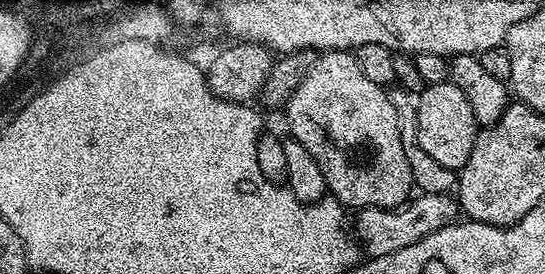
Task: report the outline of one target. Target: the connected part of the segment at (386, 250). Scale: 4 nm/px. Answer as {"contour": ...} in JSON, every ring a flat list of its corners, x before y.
{"contour":[[422,193,411,196,405,205,396,209,361,210,357,214,356,237,364,246,367,258,392,255,392,251,404,251,404,247,412,247,412,243,420,243,420,239,440,231,451,224,459,213,460,206,450,193]]}

